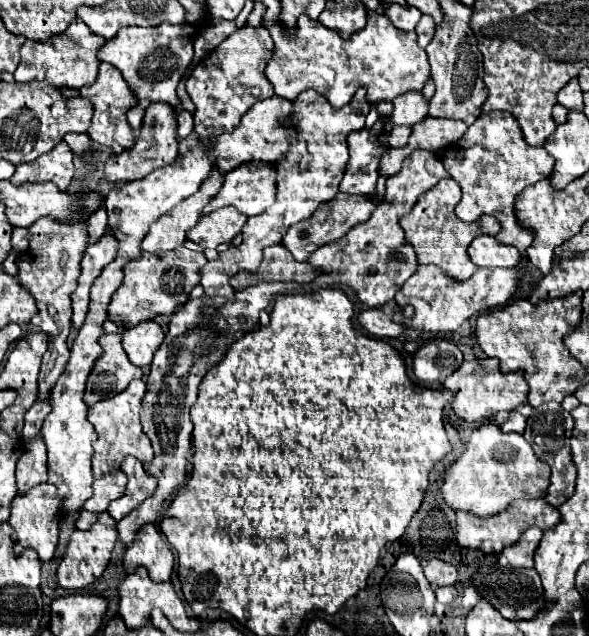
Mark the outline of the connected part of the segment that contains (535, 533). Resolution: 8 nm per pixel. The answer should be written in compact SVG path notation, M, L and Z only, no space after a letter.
M527 528L517 544L507 546L503 550L509 564L515 566L515 568L521 568L521 566L523 568L533 568L533 554L535 554L535 550L539 546L541 536L543 536L543 532L539 528Z

